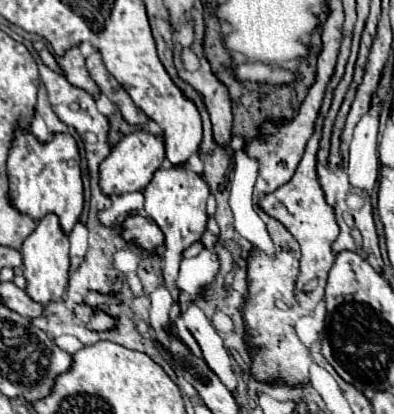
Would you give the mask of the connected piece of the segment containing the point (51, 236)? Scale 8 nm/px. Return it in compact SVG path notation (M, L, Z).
M56 214L44 216L36 230L24 240L22 244L22 258L24 258L24 278L26 278L26 294L40 304L60 300L66 284L68 284L68 270L70 270L70 256L68 256L70 242L60 228Z

